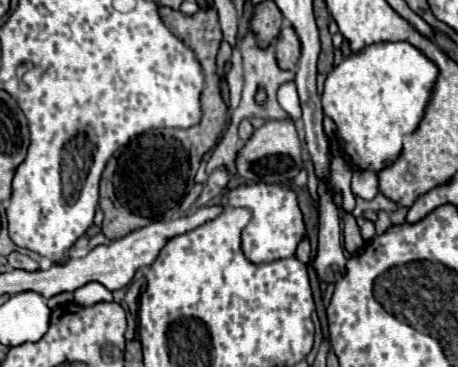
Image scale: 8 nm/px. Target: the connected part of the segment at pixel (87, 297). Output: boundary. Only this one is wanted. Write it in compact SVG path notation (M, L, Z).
M90 282L74 292L74 300L80 306L94 306L100 302L112 302L112 292L98 282Z

